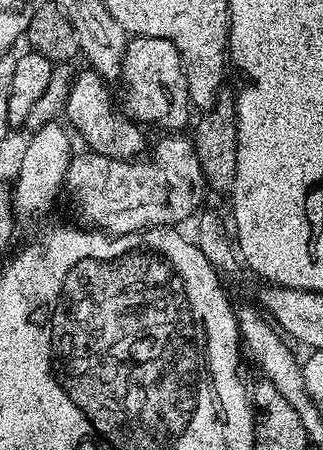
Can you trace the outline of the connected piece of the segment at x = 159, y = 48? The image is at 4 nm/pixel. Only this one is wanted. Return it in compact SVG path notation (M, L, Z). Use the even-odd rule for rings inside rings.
M132 36L123 56L122 85L126 112L136 122L144 126L156 125L163 129L159 131L183 131L186 130L187 120L188 125L192 120L193 106L187 86L187 70L182 55L169 39Z

